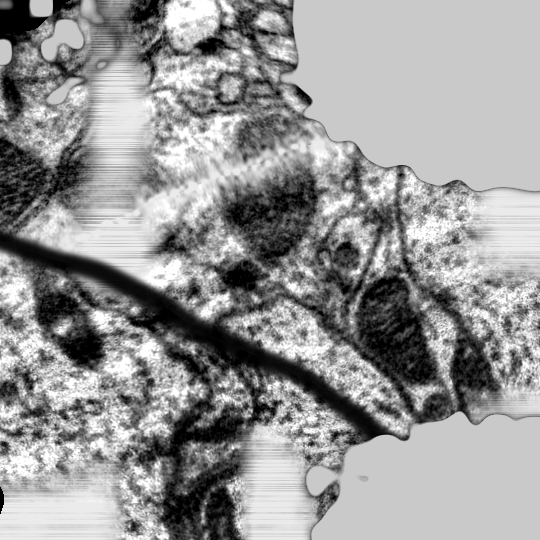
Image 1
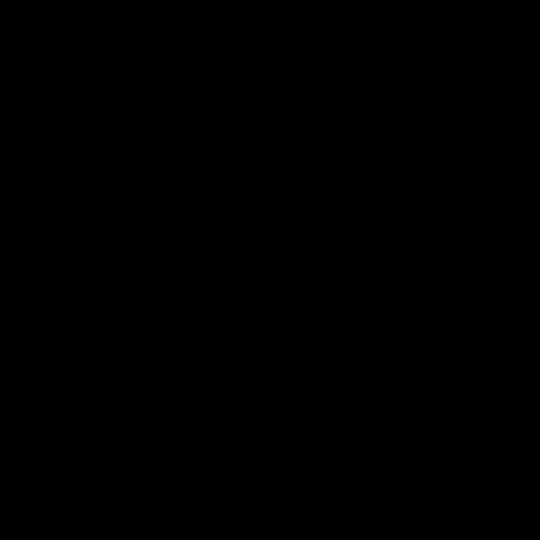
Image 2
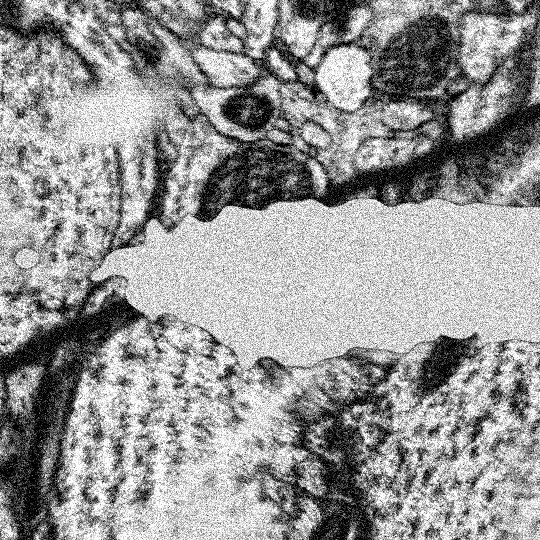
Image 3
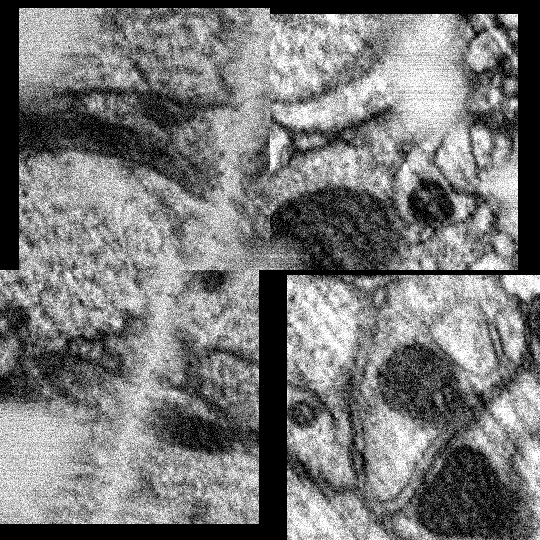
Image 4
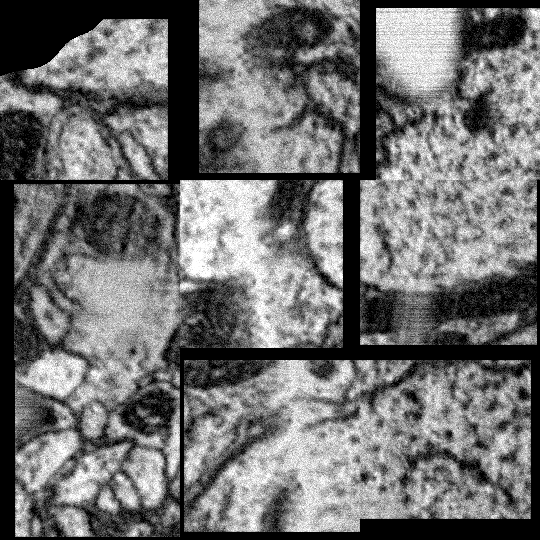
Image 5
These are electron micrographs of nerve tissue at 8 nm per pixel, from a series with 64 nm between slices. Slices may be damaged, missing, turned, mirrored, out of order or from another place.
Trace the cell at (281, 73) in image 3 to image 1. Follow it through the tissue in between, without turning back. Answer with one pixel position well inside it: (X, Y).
(271, 19)

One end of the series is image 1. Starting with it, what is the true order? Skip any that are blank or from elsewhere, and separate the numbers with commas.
1, 3, 4, 5

